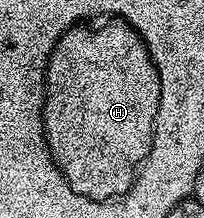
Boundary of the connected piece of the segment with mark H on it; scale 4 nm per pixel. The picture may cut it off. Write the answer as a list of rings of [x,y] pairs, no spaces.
[[[120,18],[110,19],[108,22],[101,22],[98,28],[93,26],[74,26],[68,28],[60,38],[57,45],[53,47],[53,53],[49,56],[49,61],[45,67],[45,95],[43,97],[43,119],[45,121],[45,139],[49,145],[49,152],[53,156],[53,161],[57,164],[57,169],[63,174],[63,178],[79,194],[88,200],[99,200],[108,202],[114,198],[120,198],[133,187],[133,178],[137,175],[138,168],[144,164],[147,154],[153,145],[155,135],[155,125],[159,120],[161,111],[161,83],[155,62],[149,53],[149,47],[143,42],[143,38],[131,25],[125,23]]]

